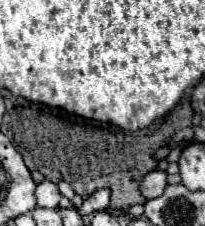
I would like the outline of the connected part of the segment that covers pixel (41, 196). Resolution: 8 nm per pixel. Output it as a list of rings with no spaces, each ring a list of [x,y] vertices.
[[[44,179],[42,183],[38,183],[36,185],[36,199],[38,199],[38,207],[52,207],[52,209],[56,209],[58,207],[58,203],[60,203],[60,191],[58,191],[58,187],[52,183],[52,181],[48,181],[48,179]]]

